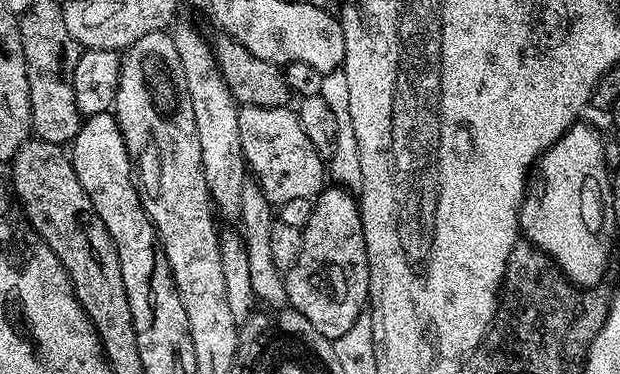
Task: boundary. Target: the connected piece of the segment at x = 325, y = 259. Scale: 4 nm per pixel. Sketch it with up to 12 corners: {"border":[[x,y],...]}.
{"border":[[314,196],[287,303],[325,340],[369,299],[356,196]]}

